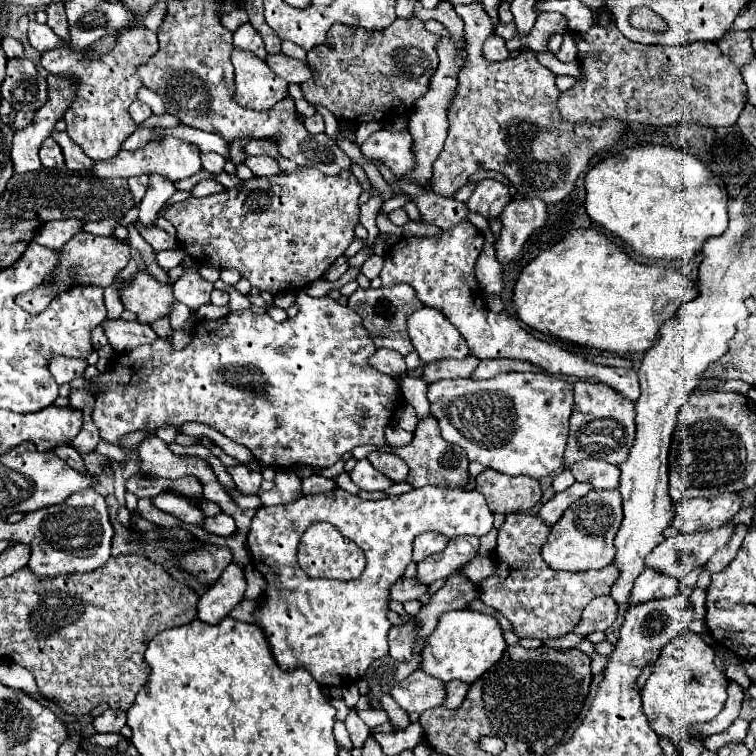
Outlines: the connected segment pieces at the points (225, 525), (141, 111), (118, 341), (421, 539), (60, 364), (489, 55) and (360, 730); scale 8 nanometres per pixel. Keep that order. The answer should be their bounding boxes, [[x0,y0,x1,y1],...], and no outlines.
[[203,512,237,536],[129,100,153,124],[101,318,159,352],[413,532,449,562],[49,358,89,384],[483,36,509,62],[345,708,371,748]]

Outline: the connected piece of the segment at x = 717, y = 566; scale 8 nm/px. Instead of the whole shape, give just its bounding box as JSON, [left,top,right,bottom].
[705,530,747,576]

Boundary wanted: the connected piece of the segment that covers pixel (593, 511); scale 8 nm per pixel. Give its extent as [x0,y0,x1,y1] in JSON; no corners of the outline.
[543,490,623,572]

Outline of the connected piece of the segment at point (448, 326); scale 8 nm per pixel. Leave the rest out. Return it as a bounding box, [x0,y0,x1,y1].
[407,306,469,362]

